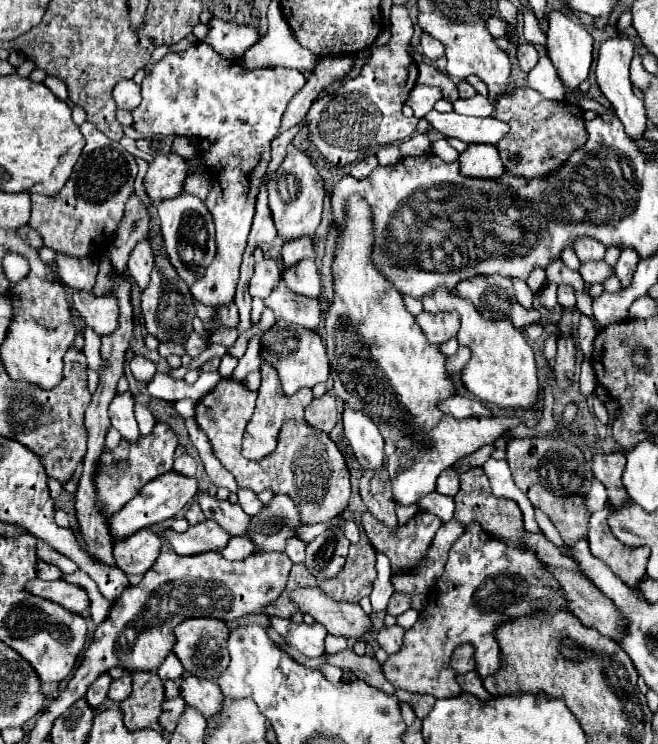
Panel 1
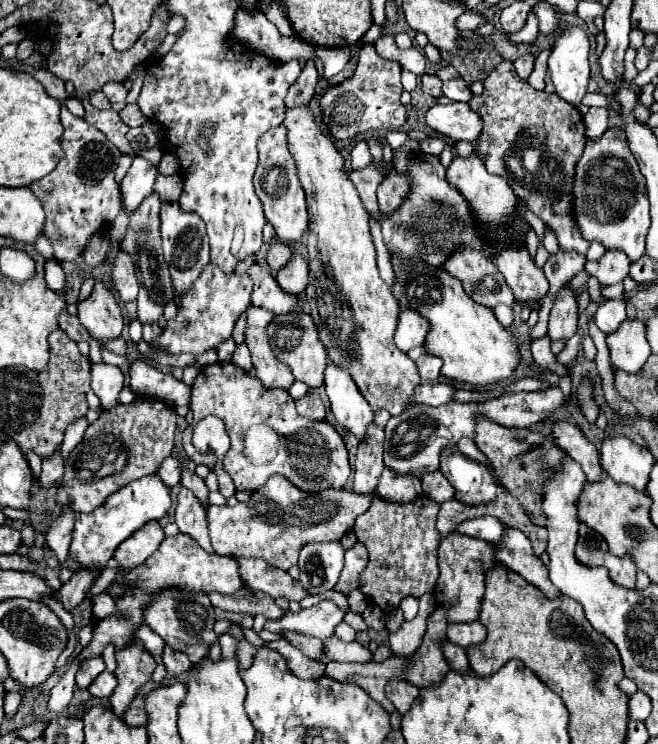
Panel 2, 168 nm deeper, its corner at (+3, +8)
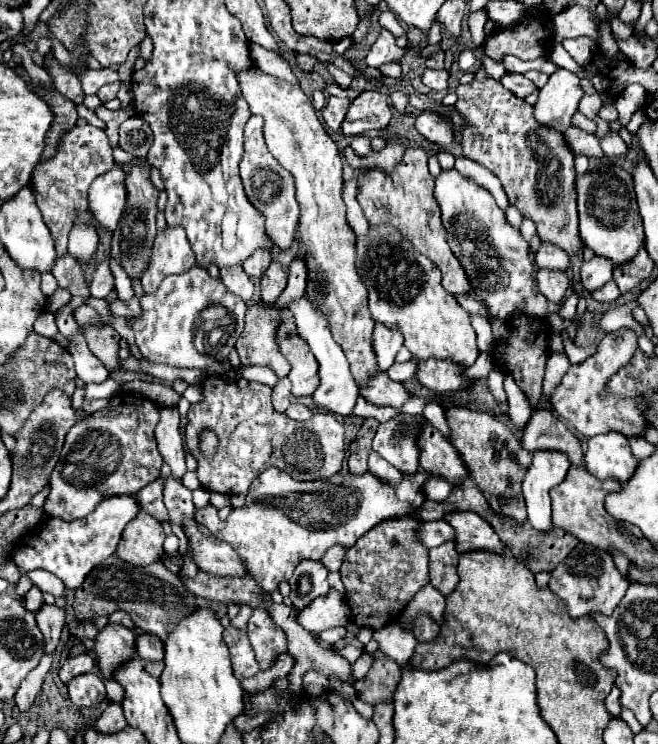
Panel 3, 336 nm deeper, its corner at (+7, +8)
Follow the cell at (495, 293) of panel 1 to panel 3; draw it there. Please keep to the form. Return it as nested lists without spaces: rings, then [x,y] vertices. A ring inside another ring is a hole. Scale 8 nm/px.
[[[408,147],[402,163],[388,175],[380,169],[370,169],[358,185],[358,201],[364,209],[370,225],[392,225],[408,239],[416,251],[426,255],[442,271],[442,285],[452,295],[468,295],[472,291],[472,281],[464,267],[450,251],[448,231],[442,223],[440,205],[434,199],[434,177],[428,171],[428,155],[420,147]]]

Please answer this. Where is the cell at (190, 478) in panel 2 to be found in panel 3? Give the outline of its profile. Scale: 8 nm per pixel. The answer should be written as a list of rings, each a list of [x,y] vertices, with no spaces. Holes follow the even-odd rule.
[[[176,407],[160,409],[156,441],[158,441],[158,451],[164,457],[164,463],[168,463],[172,469],[172,475],[176,479],[182,479],[182,475],[186,473],[186,463],[184,463],[186,451],[180,437],[180,415]]]

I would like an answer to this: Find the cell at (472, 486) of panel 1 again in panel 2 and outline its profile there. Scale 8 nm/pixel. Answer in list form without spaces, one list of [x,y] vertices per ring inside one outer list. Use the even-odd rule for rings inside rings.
[[[456,445],[442,451],[438,471],[454,485],[454,497],[464,505],[480,505],[496,497],[494,477],[490,475],[488,467],[462,455]]]

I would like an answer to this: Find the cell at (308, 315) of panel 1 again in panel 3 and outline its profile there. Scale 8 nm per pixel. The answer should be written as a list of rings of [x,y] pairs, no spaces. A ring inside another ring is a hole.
[[[242,265],[238,267],[230,267],[230,269],[220,269],[220,279],[222,283],[238,297],[242,297],[246,303],[252,301],[252,297],[256,295],[258,287],[252,283],[252,279],[242,271]]]

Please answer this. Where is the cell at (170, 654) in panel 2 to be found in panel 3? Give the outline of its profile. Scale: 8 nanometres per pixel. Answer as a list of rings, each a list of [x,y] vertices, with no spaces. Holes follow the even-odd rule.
[[[140,633],[136,637],[136,653],[146,661],[164,661],[164,645],[156,635]]]

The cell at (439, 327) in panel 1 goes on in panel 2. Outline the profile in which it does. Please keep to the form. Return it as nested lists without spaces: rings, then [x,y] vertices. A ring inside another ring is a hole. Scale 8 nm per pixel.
[[[400,311],[398,315],[398,327],[394,333],[394,345],[400,351],[410,351],[412,347],[422,345],[424,337],[428,333],[428,323],[422,319],[416,311]]]

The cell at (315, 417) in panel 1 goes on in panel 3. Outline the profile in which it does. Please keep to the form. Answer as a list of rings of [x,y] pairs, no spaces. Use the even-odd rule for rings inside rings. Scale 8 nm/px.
[[[292,403],[292,405],[286,409],[286,415],[288,415],[290,419],[296,419],[296,421],[306,421],[306,419],[310,419],[314,413],[312,413],[312,409],[308,409],[308,407],[302,405],[302,403]]]

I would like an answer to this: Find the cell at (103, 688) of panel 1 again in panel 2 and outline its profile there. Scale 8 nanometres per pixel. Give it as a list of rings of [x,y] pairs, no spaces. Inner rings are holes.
[[[94,657],[94,659],[84,659],[78,673],[76,673],[76,685],[80,689],[86,689],[102,671],[104,671],[104,659],[102,657]]]

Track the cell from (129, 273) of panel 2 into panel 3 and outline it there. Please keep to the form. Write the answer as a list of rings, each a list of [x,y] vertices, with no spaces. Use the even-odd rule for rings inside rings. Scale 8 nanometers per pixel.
[[[102,261],[102,263],[96,267],[94,275],[92,275],[90,293],[92,293],[92,297],[106,299],[112,291],[114,291],[114,275],[112,275],[110,263],[108,263],[108,261]]]

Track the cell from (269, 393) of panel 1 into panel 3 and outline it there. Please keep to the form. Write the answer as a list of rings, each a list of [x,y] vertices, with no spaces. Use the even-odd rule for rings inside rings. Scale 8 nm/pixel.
[[[258,303],[246,311],[246,327],[236,341],[242,365],[268,365],[278,377],[286,377],[290,363],[282,357],[274,343],[274,331],[282,321],[282,313]]]

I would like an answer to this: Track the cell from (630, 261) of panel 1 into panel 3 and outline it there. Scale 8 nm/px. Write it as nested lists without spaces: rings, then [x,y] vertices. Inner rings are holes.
[[[594,257],[590,261],[584,261],[580,267],[580,277],[582,277],[582,285],[588,291],[596,291],[600,289],[604,283],[608,283],[612,279],[612,271],[614,271],[614,263],[610,263],[610,259],[606,257]]]

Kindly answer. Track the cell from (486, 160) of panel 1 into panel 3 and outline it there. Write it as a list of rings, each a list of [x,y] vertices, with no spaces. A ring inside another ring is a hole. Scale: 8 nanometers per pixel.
[[[450,169],[450,171],[442,171],[436,177],[434,197],[438,199],[438,203],[442,207],[442,221],[444,221],[444,227],[448,229],[450,249],[454,251],[454,255],[460,259],[462,267],[470,275],[470,279],[474,283],[474,293],[478,293],[482,303],[486,303],[492,319],[494,317],[506,319],[514,311],[524,311],[524,313],[532,313],[532,315],[546,315],[548,301],[538,291],[536,265],[530,259],[530,251],[532,251],[530,243],[520,235],[518,229],[514,229],[506,221],[506,213],[496,205],[490,191],[480,187],[476,181],[460,175],[456,169]]]

